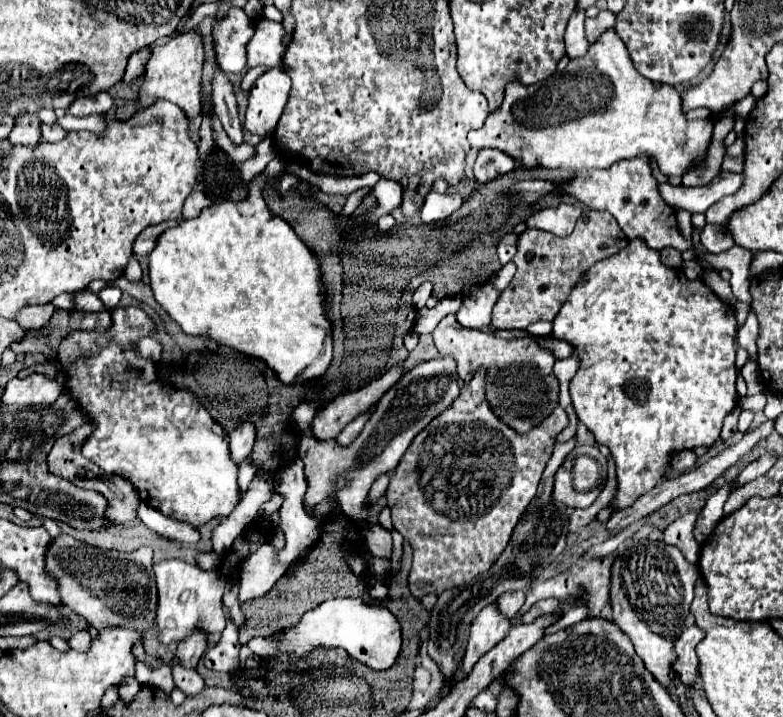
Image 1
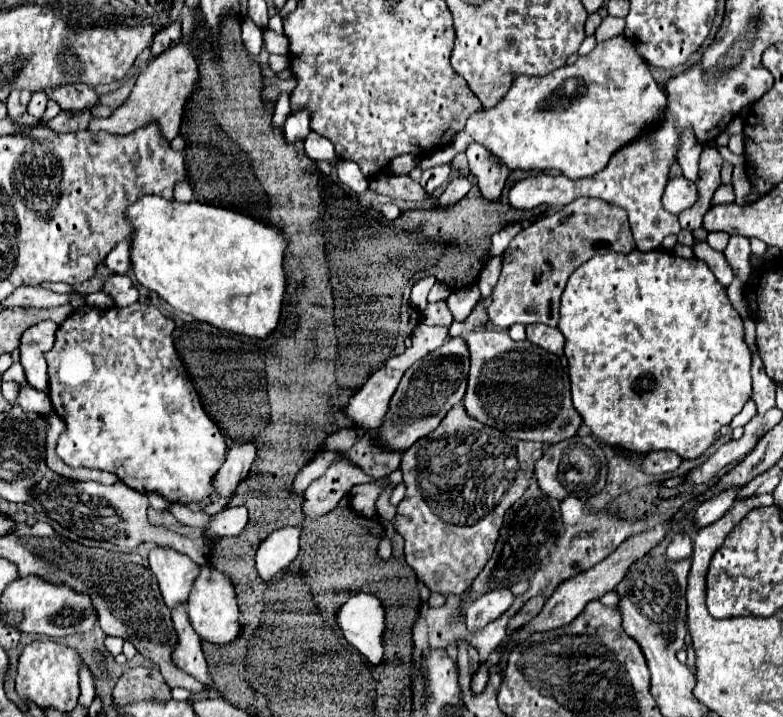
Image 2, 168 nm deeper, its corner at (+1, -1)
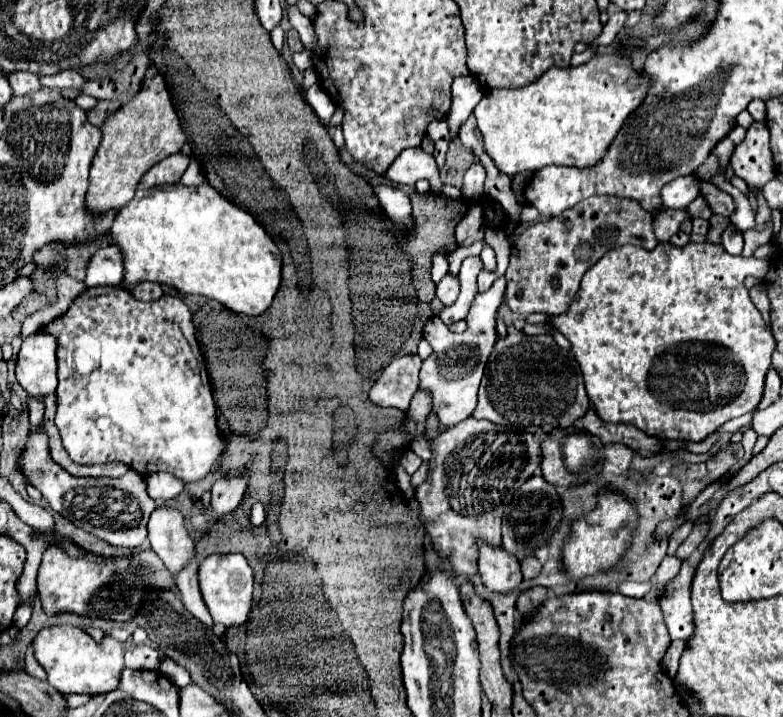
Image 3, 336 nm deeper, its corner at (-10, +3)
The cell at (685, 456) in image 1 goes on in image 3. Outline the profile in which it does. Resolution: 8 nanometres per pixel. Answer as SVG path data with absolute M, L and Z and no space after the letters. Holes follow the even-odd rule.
M589 408L581 420L583 420L585 430L599 436L603 444L625 444L625 446L629 446L633 450L639 450L645 456L661 450L661 442L657 438L647 436L645 432L641 432L639 428L635 428L631 424L601 422L593 408Z

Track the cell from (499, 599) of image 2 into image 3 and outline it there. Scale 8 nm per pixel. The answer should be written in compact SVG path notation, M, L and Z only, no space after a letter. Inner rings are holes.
M479 544L479 574L483 576L483 584L497 592L521 584L519 560L503 546L491 548L489 544Z

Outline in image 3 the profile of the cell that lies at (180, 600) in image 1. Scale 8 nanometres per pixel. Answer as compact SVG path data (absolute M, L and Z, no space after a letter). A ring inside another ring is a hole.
M157 506L149 518L147 532L151 548L173 574L177 574L195 552L195 542L183 524L183 514L175 508Z

